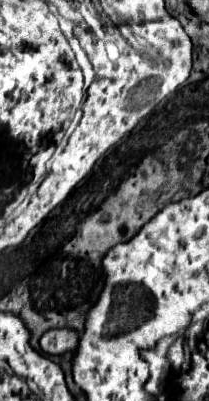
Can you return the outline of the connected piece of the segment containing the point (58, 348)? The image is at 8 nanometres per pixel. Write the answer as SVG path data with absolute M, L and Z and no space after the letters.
M55 328L55 330L47 330L41 336L39 346L45 354L65 354L77 348L77 340L79 340L79 332L69 328Z

